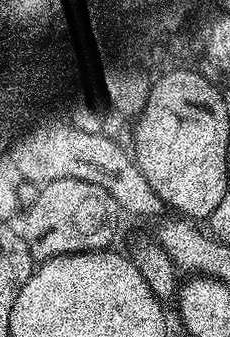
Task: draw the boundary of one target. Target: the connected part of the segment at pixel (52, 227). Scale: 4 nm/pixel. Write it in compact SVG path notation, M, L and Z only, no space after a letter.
M56 179L42 185L33 207L26 211L23 235L36 261L71 253L102 251L117 232L121 211L115 198L95 183L82 179Z

